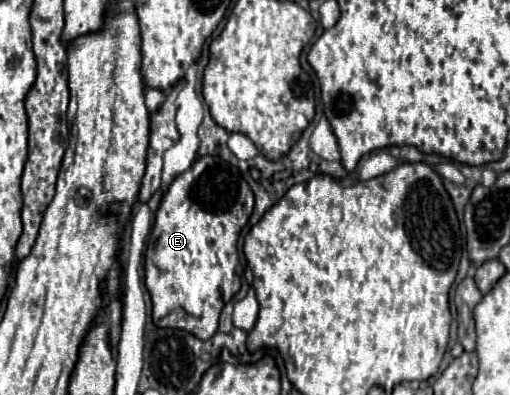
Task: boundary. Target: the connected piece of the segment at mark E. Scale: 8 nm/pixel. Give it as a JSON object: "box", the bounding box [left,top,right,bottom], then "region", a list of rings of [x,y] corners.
{"box":[145,155,253,339],"region":[[[203,155],[173,179],[155,215],[153,233],[145,251],[145,285],[153,301],[153,321],[161,327],[187,329],[201,339],[213,337],[223,305],[233,297],[233,277],[239,263],[237,239],[253,211],[253,193],[237,167],[219,155]]]}

